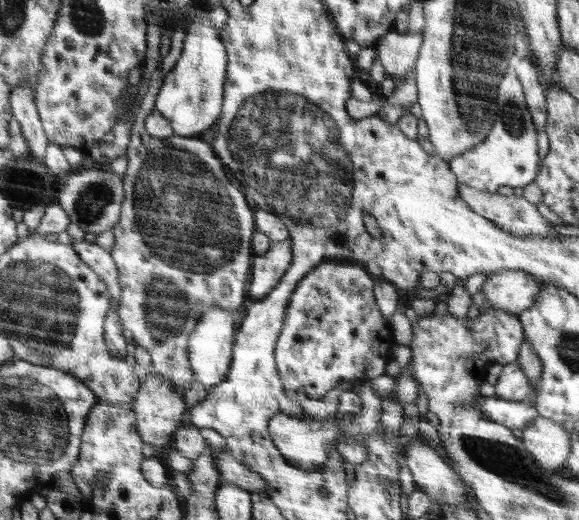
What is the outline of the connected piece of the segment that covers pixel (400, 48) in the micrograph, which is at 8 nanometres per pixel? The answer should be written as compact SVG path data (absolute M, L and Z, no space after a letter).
M393 30L381 37L376 46L378 59L383 63L387 76L403 78L417 62L423 37L421 33L399 34Z

